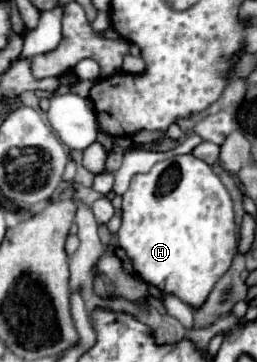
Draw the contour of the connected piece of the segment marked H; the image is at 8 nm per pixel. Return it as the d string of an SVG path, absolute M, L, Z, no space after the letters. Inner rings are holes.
M175 155L159 161L149 173L135 175L129 189L123 193L123 223L117 231L119 247L125 251L133 269L149 283L159 287L167 295L179 297L183 303L199 309L215 283L231 267L233 255L237 253L235 235L235 213L233 201L221 179L213 173L211 165L197 159L195 155Z

